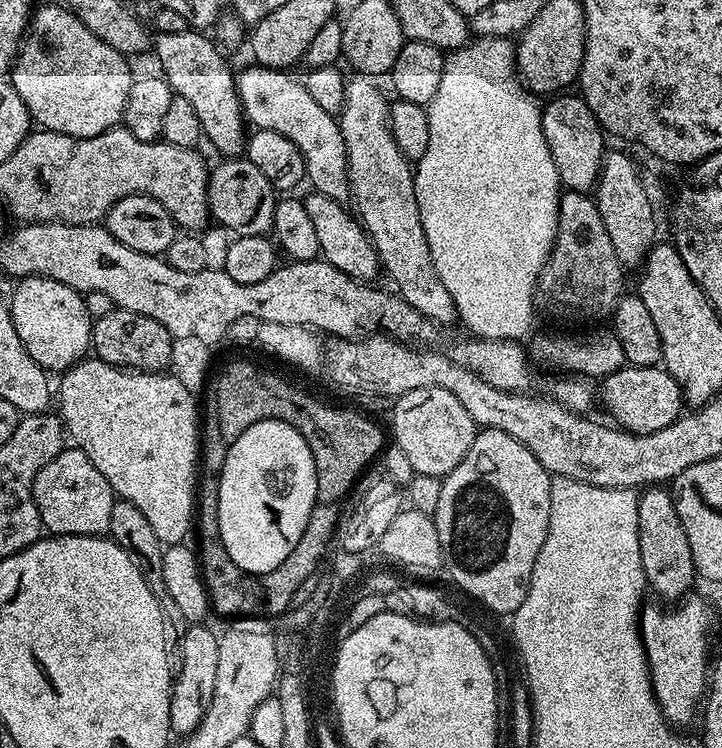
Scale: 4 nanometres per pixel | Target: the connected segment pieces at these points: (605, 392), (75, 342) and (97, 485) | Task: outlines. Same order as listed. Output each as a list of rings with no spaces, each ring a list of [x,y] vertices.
[[[623,366],[609,376],[603,377],[598,388],[598,400],[604,403],[604,408],[613,416],[615,423],[625,432],[654,434],[654,430],[666,430],[685,411],[686,404],[682,399],[682,389],[676,379],[664,367],[633,368]]]
[[[26,276],[17,284],[20,285],[12,292],[10,311],[14,330],[18,330],[18,338],[22,338],[22,346],[26,346],[32,361],[49,373],[60,374],[85,359],[94,321],[86,310],[84,296],[62,282],[41,276]]]
[[[75,446],[65,447],[58,458],[38,470],[32,493],[41,525],[53,536],[104,536],[110,526],[110,510],[117,499],[110,482],[98,474],[98,466]]]

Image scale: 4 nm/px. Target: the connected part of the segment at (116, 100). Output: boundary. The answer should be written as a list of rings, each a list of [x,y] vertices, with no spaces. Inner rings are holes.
[[[48,4],[45,8],[37,7],[32,13],[28,31],[16,54],[16,63],[10,69],[10,82],[14,90],[22,94],[22,102],[26,102],[28,112],[41,129],[81,140],[102,134],[123,121],[126,94],[130,94],[134,79],[128,64],[129,61],[118,50],[106,46],[102,38],[94,38],[94,34],[90,34],[90,30],[86,30],[86,26],[82,26],[80,19],[67,7]]]

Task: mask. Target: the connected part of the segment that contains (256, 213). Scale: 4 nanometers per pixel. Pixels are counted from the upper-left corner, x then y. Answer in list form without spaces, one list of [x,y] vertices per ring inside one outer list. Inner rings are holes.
[[[224,158],[219,162],[221,164],[211,169],[208,178],[208,211],[211,219],[236,236],[265,235],[273,227],[272,219],[278,201],[276,189],[270,182],[266,182],[266,174],[262,174],[262,170],[258,170],[258,166],[254,166],[254,162],[246,158]]]

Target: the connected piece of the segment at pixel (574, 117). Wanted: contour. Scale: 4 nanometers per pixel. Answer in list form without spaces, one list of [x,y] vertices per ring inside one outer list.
[[[556,94],[542,108],[542,134],[546,134],[546,146],[550,146],[550,158],[558,170],[561,185],[569,192],[591,193],[604,167],[606,133],[598,118],[579,94]]]

